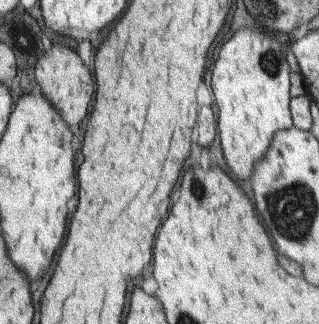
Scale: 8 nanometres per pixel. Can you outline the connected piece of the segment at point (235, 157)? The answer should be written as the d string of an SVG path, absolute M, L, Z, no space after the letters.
M243 28L217 50L211 86L217 104L217 128L227 168L239 180L251 178L255 162L269 150L275 132L294 126L289 94L291 68L283 44L261 28Z

